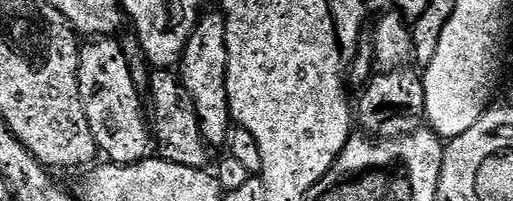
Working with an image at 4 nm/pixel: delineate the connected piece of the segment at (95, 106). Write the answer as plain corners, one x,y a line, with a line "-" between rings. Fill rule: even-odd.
108,36
91,40
79,52
79,91
83,111
89,120
89,132
93,136
100,155
107,162
128,166
148,157
153,146
149,122
145,117
145,102
139,99
140,87
133,84
133,72
129,60
125,60
122,45

